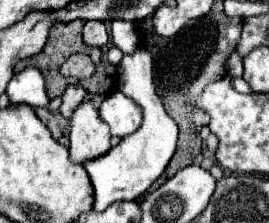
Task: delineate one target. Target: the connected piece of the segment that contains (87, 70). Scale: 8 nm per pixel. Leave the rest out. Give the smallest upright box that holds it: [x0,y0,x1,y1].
[60,55,94,79]

